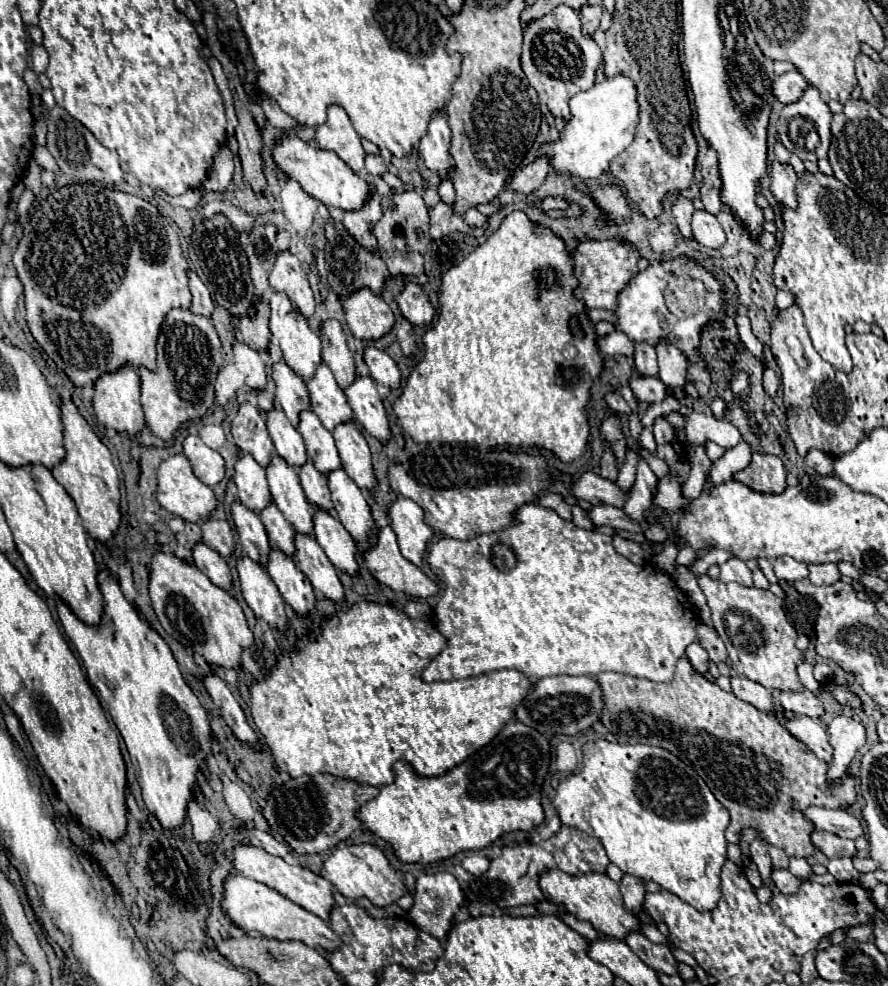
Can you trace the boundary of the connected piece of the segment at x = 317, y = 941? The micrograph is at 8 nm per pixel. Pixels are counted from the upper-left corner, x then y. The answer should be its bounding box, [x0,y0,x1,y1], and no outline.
[222,873,342,951]

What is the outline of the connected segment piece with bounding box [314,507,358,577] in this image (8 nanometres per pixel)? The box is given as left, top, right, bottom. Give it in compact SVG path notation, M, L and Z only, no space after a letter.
M314 507L314 509L316 509L314 537L316 537L318 545L324 549L330 563L338 571L344 571L344 573L356 577L358 575L358 561L356 561L354 539L350 537L350 533L342 527L342 523L334 515L330 515L318 507Z

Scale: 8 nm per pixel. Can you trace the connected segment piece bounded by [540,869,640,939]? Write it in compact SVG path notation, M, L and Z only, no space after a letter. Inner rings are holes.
M552 869L552 871L546 871L540 875L540 889L546 893L546 897L550 901L562 905L568 913L576 915L578 919L590 921L594 925L594 929L602 931L608 937L624 939L628 933L640 929L640 917L624 907L620 889L608 875L588 873L588 875L572 877L568 873Z

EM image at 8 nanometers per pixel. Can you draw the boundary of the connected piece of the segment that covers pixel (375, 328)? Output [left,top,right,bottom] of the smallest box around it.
[346,289,394,341]

